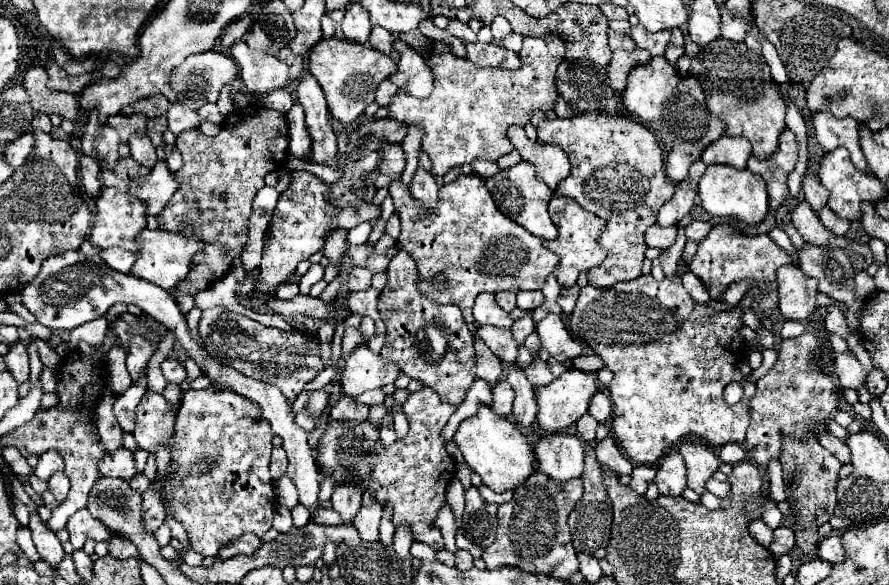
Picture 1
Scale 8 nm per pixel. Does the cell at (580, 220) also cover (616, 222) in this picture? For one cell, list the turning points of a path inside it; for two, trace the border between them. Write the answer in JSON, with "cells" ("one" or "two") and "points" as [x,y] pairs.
{"cells":"two","points":[[554,196],[571,197],[583,209],[606,220],[604,229],[598,238],[599,245],[607,250],[606,259],[598,267],[586,272]]}

